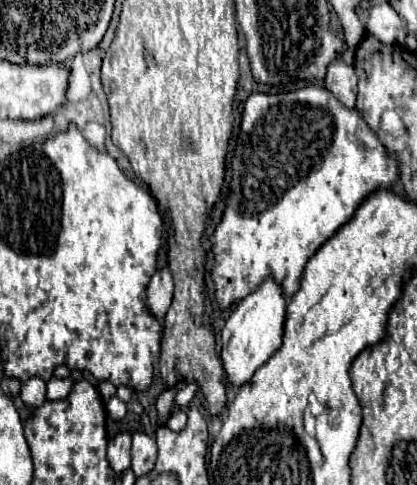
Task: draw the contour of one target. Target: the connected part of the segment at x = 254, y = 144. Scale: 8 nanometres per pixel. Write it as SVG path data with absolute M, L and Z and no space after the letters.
M305 87L287 95L253 93L245 101L241 133L231 167L233 181L227 209L211 239L215 251L211 277L221 309L229 309L231 303L253 293L267 277L281 283L287 297L291 297L299 289L305 263L317 249L353 219L363 199L377 189L391 189L401 175L399 161L369 129L361 111L357 107L345 107L323 87Z

